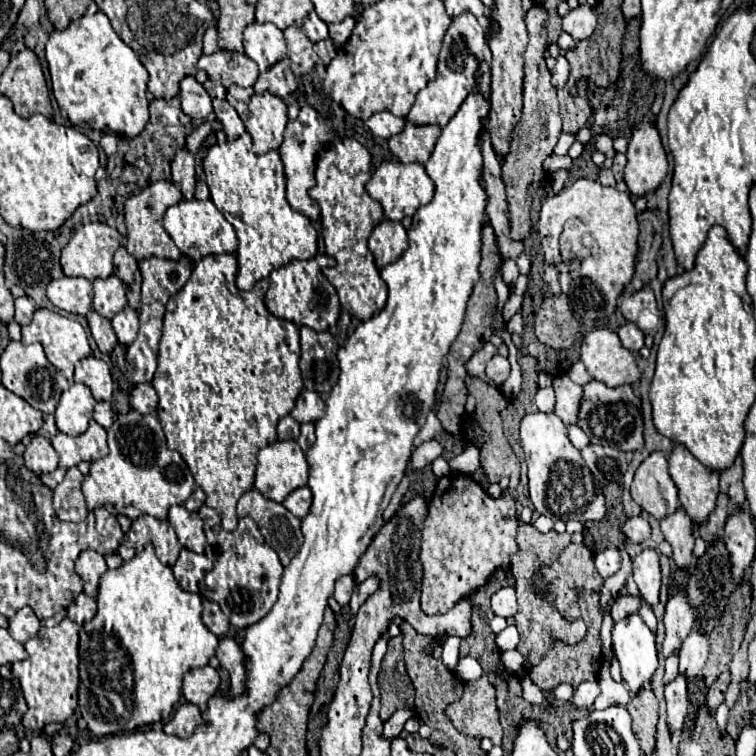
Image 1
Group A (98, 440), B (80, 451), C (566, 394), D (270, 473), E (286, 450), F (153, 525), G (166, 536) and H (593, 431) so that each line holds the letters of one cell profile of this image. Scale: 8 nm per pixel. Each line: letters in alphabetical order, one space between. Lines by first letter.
A B
C
D E
F G
H

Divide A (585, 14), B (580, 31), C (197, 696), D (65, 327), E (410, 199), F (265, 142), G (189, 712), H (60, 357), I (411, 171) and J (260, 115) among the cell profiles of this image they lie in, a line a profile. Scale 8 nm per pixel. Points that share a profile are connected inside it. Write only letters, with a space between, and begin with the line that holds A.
A B
C
D H
E I
F J
G

